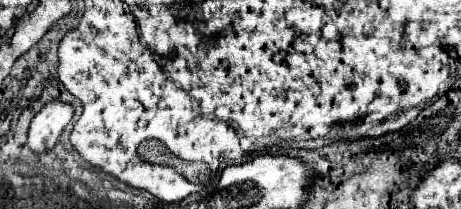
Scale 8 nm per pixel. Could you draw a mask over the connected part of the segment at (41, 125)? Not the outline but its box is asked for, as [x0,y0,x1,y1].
[28,100,74,154]

